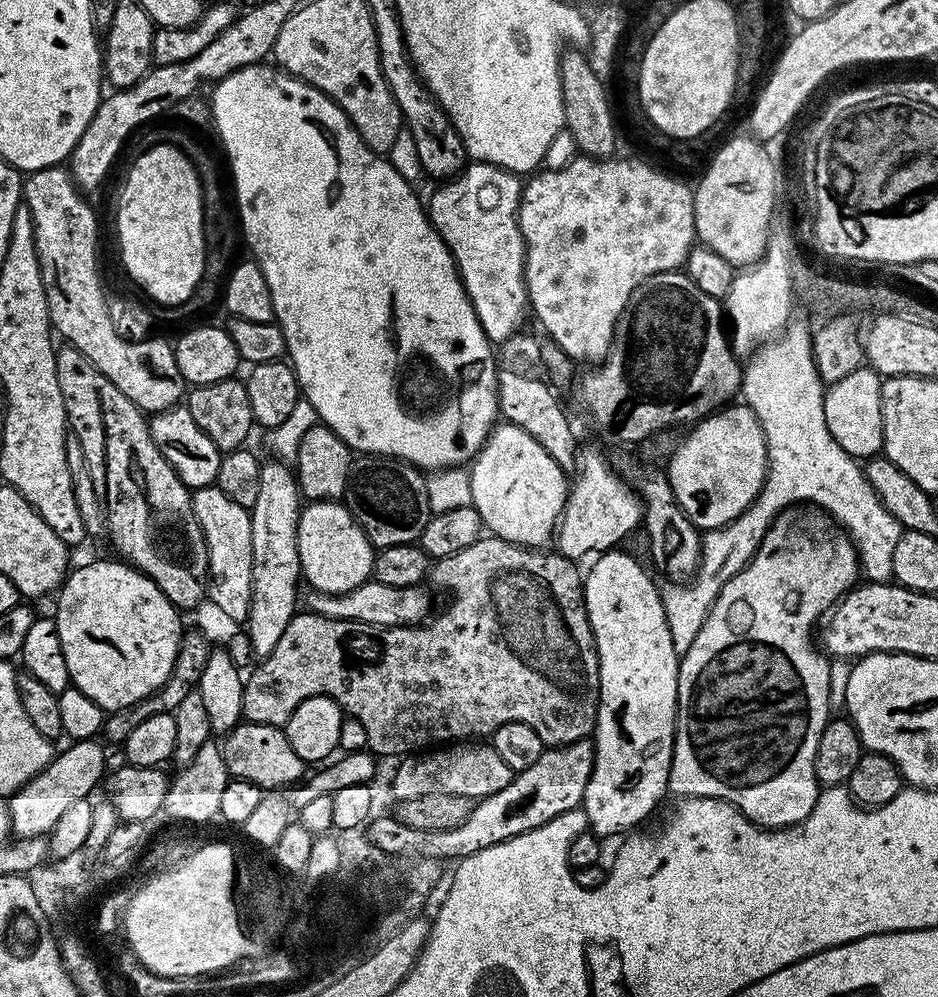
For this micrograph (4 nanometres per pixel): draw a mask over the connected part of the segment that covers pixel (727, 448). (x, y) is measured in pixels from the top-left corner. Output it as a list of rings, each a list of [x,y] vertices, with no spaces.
[[[736,402],[687,429],[688,437],[666,465],[674,498],[697,529],[721,528],[758,498],[768,472],[768,440],[751,408]]]

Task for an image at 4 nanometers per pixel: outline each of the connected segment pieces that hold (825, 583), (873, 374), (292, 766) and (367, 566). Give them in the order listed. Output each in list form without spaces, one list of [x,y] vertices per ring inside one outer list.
[[[793,506],[780,513],[769,526],[767,534],[762,538],[762,542],[758,546],[758,550],[752,556],[752,560],[742,569],[734,578],[730,578],[730,582],[726,582],[726,586],[722,586],[722,590],[718,594],[718,598],[712,603],[712,609],[708,611],[706,622],[702,622],[702,630],[698,630],[698,635],[694,638],[694,642],[690,646],[690,650],[686,650],[684,656],[679,657],[680,669],[678,670],[678,694],[676,695],[676,741],[672,747],[672,769],[670,770],[670,778],[668,779],[669,793],[676,798],[687,798],[690,796],[701,796],[702,798],[718,798],[733,804],[747,820],[753,820],[755,824],[760,825],[761,829],[771,830],[773,828],[788,828],[791,824],[800,824],[810,814],[810,810],[814,810],[816,799],[820,797],[822,788],[815,776],[815,760],[818,754],[819,739],[822,738],[822,732],[830,721],[830,660],[827,655],[819,647],[818,649],[812,645],[811,628],[815,626],[816,619],[820,615],[823,617],[839,601],[841,596],[845,596],[857,587],[858,577],[861,575],[860,558],[856,555],[856,545],[851,536],[835,523],[827,512],[815,506]]]
[[[865,366],[854,370],[854,374],[846,374],[846,378],[842,378],[836,384],[827,385],[824,394],[826,426],[838,442],[838,446],[842,446],[842,450],[854,457],[875,458],[881,455],[884,447],[881,383],[881,375],[871,367]]]
[[[241,722],[223,737],[222,751],[229,777],[254,783],[263,790],[280,790],[285,786],[296,786],[305,779],[306,762],[294,754],[288,733],[283,727]]]
[[[317,500],[309,503],[301,511],[298,522],[298,554],[300,555],[300,570],[305,581],[312,583],[311,587],[318,592],[329,592],[337,596],[343,592],[362,586],[372,576],[372,561],[374,549],[366,538],[366,534],[358,526],[358,522],[343,503],[330,500]]]

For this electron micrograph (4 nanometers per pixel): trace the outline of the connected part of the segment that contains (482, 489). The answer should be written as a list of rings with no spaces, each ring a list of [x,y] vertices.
[[[507,422],[497,423],[479,456],[470,464],[472,507],[478,510],[485,529],[491,535],[540,550],[553,539],[564,504],[568,500],[570,480],[558,462],[526,430]]]

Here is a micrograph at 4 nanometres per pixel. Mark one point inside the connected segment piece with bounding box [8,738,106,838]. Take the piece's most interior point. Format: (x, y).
(34, 809)

